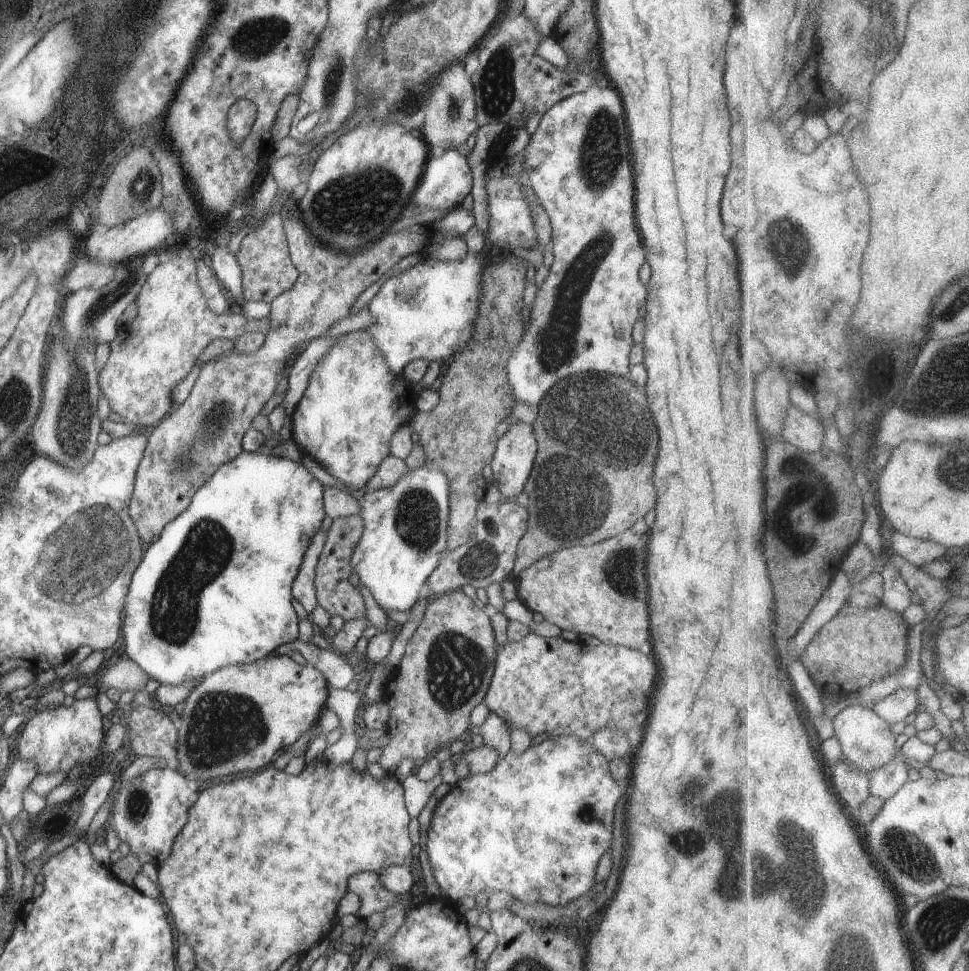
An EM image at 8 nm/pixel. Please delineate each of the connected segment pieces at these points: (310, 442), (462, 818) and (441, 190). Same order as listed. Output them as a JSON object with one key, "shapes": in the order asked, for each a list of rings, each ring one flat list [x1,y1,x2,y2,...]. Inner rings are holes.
{"shapes":[[[365,330,351,332,350,334,338,337,330,350,318,361,316,368,310,374,308,386,304,390,304,394,300,402,296,405,292,413,292,440,302,454,310,454,312,458,326,470,326,474,336,478,340,484,344,484,348,489,366,488,366,483,376,474,381,462,391,454,389,451,391,438,393,434,401,427,403,423,408,423,412,418,412,412,416,408,416,400,418,394,414,389,415,384,408,382,404,376,394,374,389,369,388,363,385,361,383,354,377,349,376,343,373,341,373,336]],[[557,736,544,740,540,744,528,747,519,755,510,750,504,758,499,758,494,768,486,774,468,775,460,779,451,792,442,797,435,811,428,828,428,841,425,844,431,862,431,870,441,890,441,898,447,901,465,900,466,897,474,900,478,892,483,891,489,896,498,891,508,892,513,897,521,900,522,904,541,904,543,909,548,906,564,906,582,894,586,894,595,886,595,872,602,858,602,855,611,848,612,842,612,820,616,814,616,804,627,790,616,783,609,771,609,762,602,753,596,752,591,742,581,741,576,737]],[[448,149,444,154,430,157,425,162,421,182,413,192,412,206,409,206,408,210,413,210,414,207,418,207,419,210,437,208,454,210,470,194,471,188,472,173,468,167,467,158,456,149]]]}

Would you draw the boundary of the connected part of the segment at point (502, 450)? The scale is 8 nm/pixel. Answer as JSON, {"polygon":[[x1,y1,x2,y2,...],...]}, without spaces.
{"polygon":[[518,421,498,439,491,460,492,485,498,488,502,500,515,500,523,491,532,470,537,440,531,425]]}

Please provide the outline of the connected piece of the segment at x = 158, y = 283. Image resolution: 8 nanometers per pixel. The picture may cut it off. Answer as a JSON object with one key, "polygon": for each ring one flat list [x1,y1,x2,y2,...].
{"polygon":[[172,247,176,251,168,260,155,267,147,275,147,281,135,300,138,306,136,318,128,326,129,340,118,343,117,353,110,353,108,360,99,375,99,387,102,395,109,402,109,407,116,412,124,422,136,424,138,429,152,430,175,407,172,402,172,389,188,376,188,373,197,364,198,356,204,352,212,341,235,340,245,332,265,333,270,326,269,315,263,319,245,317,238,310,230,309,226,314,219,315,209,309,197,281,197,266,195,253,187,252,183,247]]}

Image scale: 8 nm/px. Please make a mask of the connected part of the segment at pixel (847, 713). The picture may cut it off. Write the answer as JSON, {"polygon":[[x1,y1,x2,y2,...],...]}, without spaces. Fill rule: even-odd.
{"polygon":[[854,705,841,711,834,719,837,737,842,741,846,761,859,766,868,774,890,764,901,754,899,744,896,744,897,734,892,732,892,723,878,714,875,708]]}

